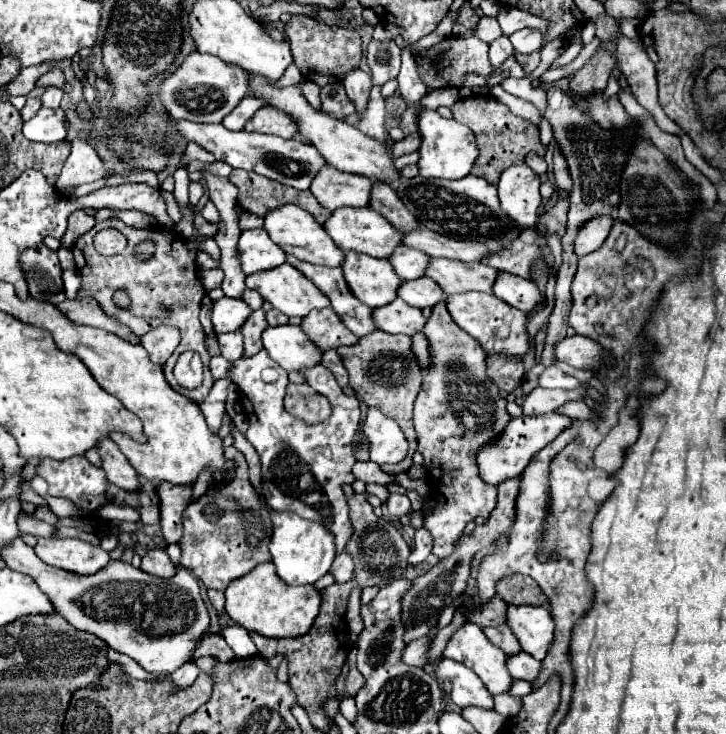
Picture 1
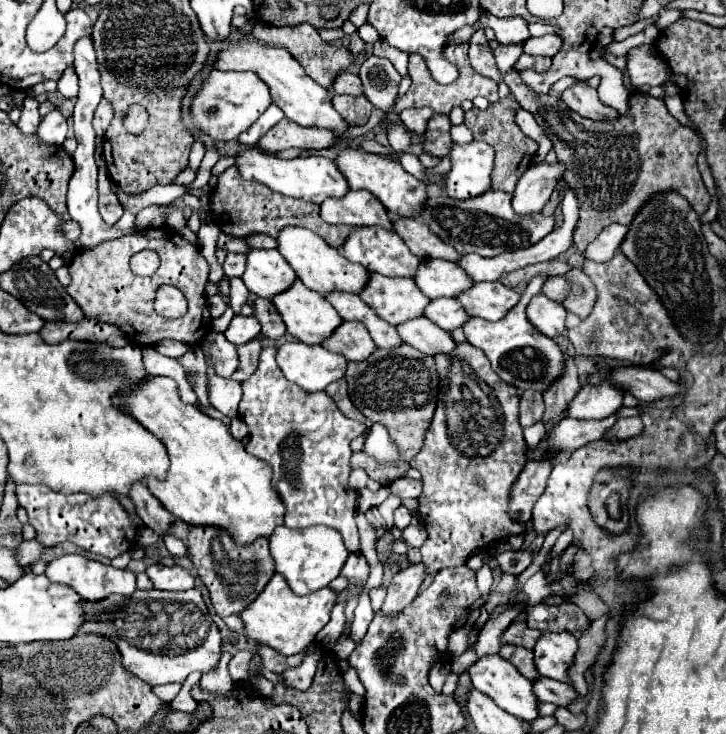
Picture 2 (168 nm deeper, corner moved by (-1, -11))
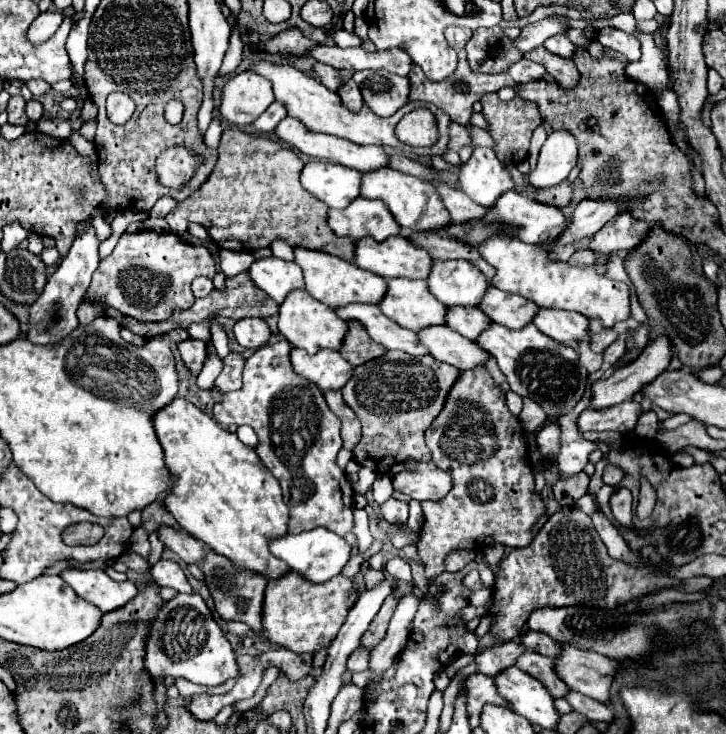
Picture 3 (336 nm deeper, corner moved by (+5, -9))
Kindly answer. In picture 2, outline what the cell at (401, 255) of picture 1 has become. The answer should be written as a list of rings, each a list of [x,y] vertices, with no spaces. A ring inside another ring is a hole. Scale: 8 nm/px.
[[[422,260],[416,274],[414,274],[416,286],[422,290],[428,298],[440,298],[448,296],[454,298],[464,288],[470,288],[474,282],[456,268],[454,262],[448,260]]]

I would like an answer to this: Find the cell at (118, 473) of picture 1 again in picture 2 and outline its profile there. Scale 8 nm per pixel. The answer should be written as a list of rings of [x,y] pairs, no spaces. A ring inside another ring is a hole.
[[[134,482],[130,486],[128,496],[134,502],[136,514],[140,516],[140,520],[144,522],[144,526],[152,528],[156,534],[164,534],[166,528],[168,528],[168,524],[174,520],[174,516],[168,514],[168,510],[160,504],[160,500],[154,498],[150,494],[150,490],[142,482]]]

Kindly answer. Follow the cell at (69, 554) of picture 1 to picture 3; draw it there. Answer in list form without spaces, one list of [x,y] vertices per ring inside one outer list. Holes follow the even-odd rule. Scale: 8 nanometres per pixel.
[[[66,570],[62,574],[66,584],[70,584],[76,594],[90,604],[98,606],[102,612],[112,612],[130,602],[138,588],[132,582],[114,582],[104,570]]]

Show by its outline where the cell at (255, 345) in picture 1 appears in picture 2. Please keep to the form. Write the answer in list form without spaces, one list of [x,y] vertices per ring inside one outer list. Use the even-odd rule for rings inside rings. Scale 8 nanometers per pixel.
[[[254,338],[254,340],[238,346],[240,366],[238,366],[238,370],[232,374],[232,380],[236,380],[236,382],[248,380],[248,378],[256,372],[256,368],[258,368],[260,352],[262,352],[262,340],[260,340],[260,338]]]

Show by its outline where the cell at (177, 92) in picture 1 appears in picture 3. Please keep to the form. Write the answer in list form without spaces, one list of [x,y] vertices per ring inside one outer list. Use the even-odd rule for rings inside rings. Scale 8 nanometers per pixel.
[[[240,72],[222,90],[220,116],[234,126],[252,124],[274,102],[272,82],[256,72]]]

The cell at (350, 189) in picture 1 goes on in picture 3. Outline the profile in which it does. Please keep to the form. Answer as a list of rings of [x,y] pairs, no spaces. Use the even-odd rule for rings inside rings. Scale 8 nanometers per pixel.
[[[358,198],[346,210],[330,210],[330,226],[338,236],[352,238],[354,242],[370,236],[384,242],[388,236],[400,234],[400,224],[384,202]]]

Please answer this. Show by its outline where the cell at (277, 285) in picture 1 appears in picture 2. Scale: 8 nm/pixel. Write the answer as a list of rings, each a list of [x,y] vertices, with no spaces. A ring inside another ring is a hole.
[[[294,280],[292,288],[280,292],[278,296],[272,296],[270,300],[276,306],[276,310],[280,312],[280,316],[284,318],[284,324],[286,324],[288,332],[294,338],[298,338],[300,342],[320,344],[328,334],[332,334],[342,324],[342,318],[338,316],[338,312],[334,310],[334,306],[328,304],[326,298],[320,292],[314,292],[314,290],[306,288],[302,284],[302,280]]]

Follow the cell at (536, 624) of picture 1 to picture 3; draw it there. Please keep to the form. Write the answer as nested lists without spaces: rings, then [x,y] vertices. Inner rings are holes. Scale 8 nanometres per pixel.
[[[570,644],[560,646],[562,656],[556,658],[558,676],[568,684],[570,690],[576,690],[584,696],[608,704],[612,680],[622,668],[620,662],[592,650],[578,650]]]

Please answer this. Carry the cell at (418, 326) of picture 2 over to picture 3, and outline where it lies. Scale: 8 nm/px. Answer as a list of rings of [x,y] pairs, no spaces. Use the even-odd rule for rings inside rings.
[[[434,326],[420,330],[418,336],[422,338],[422,342],[426,342],[426,348],[436,360],[446,362],[458,368],[460,372],[486,366],[490,358],[490,354],[482,346],[478,346],[478,342],[464,338],[462,334],[450,330],[448,326]]]

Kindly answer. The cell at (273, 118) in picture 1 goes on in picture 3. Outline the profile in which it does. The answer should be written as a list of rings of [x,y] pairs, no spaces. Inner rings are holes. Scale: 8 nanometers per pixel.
[[[284,118],[278,128],[274,130],[278,138],[282,138],[286,144],[294,146],[296,150],[300,150],[302,154],[314,158],[314,160],[326,160],[326,162],[332,162],[332,164],[342,164],[342,166],[348,166],[348,168],[354,168],[358,172],[372,172],[372,170],[380,170],[380,168],[386,168],[390,166],[390,156],[380,148],[380,146],[358,146],[354,142],[348,142],[348,140],[342,140],[338,136],[332,136],[332,134],[320,134],[320,132],[312,132],[308,130],[298,118]]]

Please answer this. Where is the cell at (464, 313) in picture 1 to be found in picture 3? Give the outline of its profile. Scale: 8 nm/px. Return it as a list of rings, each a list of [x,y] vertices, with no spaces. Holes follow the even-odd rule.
[[[494,324],[482,338],[478,338],[478,344],[496,358],[500,370],[508,378],[510,390],[538,402],[550,418],[562,418],[572,412],[586,392],[588,370],[580,366],[578,352],[538,332],[534,324],[526,326],[526,330],[510,330]]]

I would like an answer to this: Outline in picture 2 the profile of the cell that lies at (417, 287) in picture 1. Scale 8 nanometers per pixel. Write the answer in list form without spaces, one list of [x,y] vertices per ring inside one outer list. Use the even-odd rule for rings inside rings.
[[[454,298],[430,300],[428,306],[424,308],[424,316],[438,324],[442,330],[460,328],[464,320],[468,320],[468,314],[464,312],[464,308],[460,308],[460,304]]]

